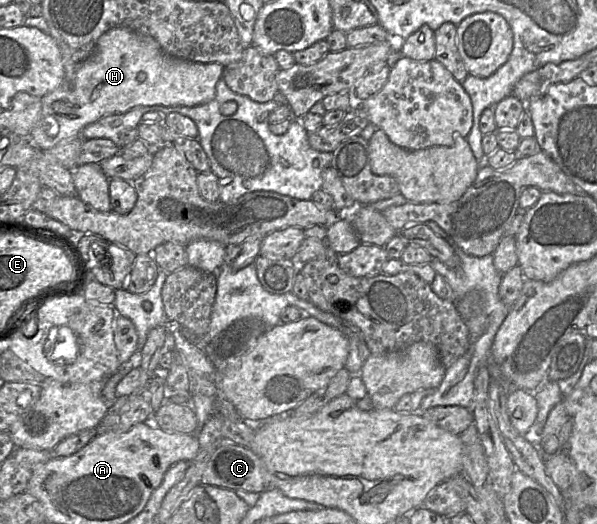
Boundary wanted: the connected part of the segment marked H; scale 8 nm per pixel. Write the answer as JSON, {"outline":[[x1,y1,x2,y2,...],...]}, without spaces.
{"outline":[[123,27,112,28,99,37,93,53,77,66,72,81,70,82,66,81,66,73,65,73,65,82,63,83,63,85,61,85,54,91,46,94,41,98,42,108,40,112,40,117,31,130,30,140,39,149,47,150,53,148,54,146,63,141,79,137,82,129,85,126,93,122,96,122,102,117,108,115,125,113,133,108,143,106,165,106,165,107,198,106,201,104,208,103,212,101,216,96,216,85,218,80,222,77,223,70,224,66,222,66,219,63,199,63,170,56,166,54,160,47,159,43,149,35,141,34]]}

